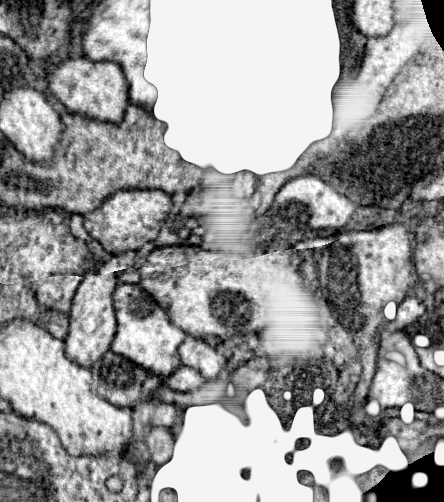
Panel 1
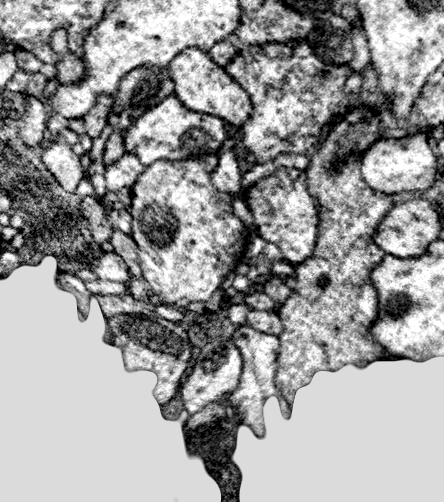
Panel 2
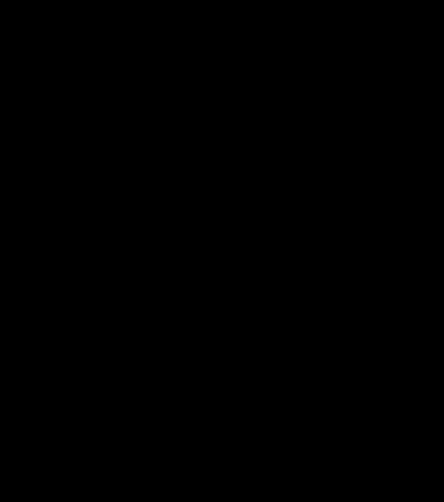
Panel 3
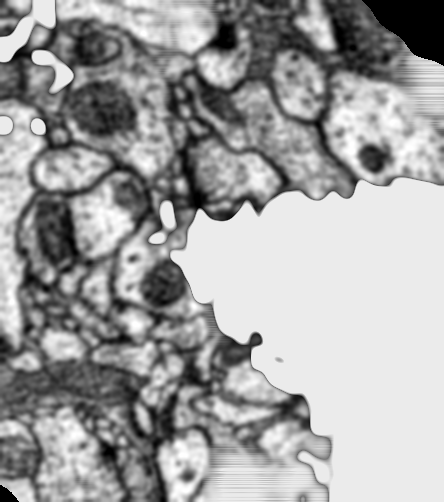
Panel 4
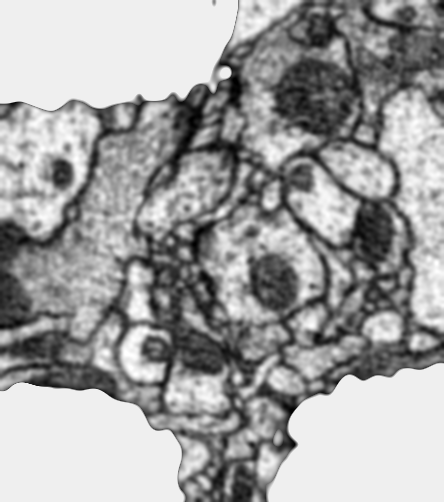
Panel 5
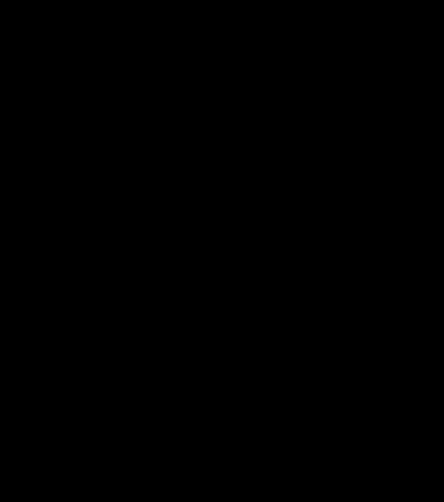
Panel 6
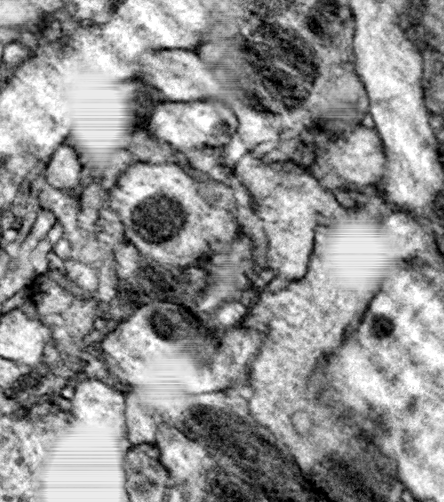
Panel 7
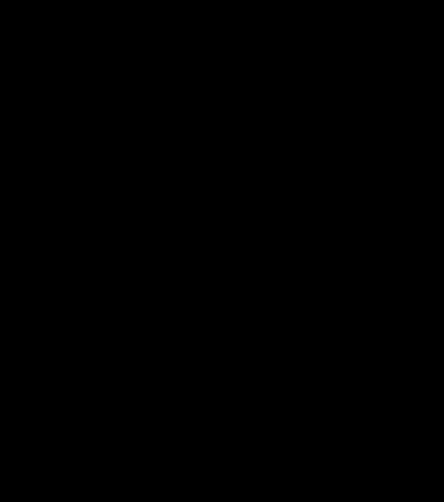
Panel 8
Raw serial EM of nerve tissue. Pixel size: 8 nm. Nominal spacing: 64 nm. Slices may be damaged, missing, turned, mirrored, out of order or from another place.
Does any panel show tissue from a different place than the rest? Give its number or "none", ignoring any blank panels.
none

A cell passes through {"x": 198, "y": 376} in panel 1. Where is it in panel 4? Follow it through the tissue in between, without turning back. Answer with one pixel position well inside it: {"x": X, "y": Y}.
{"x": 70, "y": 283}

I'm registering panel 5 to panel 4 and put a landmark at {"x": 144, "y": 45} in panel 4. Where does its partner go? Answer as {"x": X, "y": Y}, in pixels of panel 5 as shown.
{"x": 256, "y": 38}

